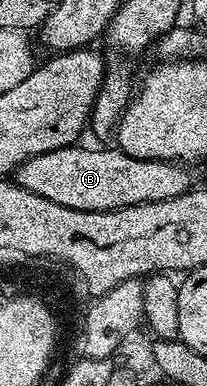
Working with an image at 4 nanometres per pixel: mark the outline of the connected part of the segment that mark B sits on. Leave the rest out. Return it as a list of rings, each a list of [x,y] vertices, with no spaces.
[[[71,146],[52,150],[48,154],[36,154],[28,158],[16,169],[16,182],[22,188],[32,190],[32,194],[40,194],[40,198],[48,198],[52,202],[60,202],[60,206],[68,206],[72,210],[85,212],[113,212],[115,208],[127,208],[133,204],[151,204],[164,198],[176,198],[190,191],[189,167],[172,160],[141,160],[129,157],[117,147],[98,146],[102,148],[78,148]]]

